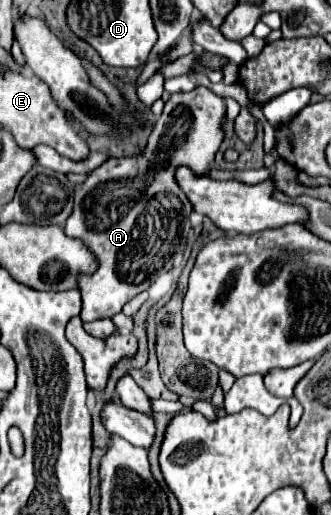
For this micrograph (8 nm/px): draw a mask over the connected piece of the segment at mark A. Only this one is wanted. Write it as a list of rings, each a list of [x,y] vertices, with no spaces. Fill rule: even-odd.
[[[196,87],[190,93],[174,93],[170,101],[164,105],[162,115],[154,123],[152,135],[148,137],[148,145],[144,153],[138,157],[118,157],[108,159],[104,165],[94,169],[82,185],[76,185],[74,211],[68,217],[64,231],[68,237],[82,239],[96,257],[100,257],[100,269],[92,277],[80,277],[80,293],[84,301],[84,309],[80,313],[82,321],[96,321],[104,317],[114,317],[122,311],[122,307],[134,299],[138,293],[150,287],[150,275],[162,269],[162,265],[172,257],[174,249],[186,241],[190,233],[190,213],[192,203],[176,183],[176,169],[186,165],[194,175],[204,175],[210,171],[214,163],[214,155],[224,141],[224,123],[226,103],[224,97],[216,95],[208,87]]]

